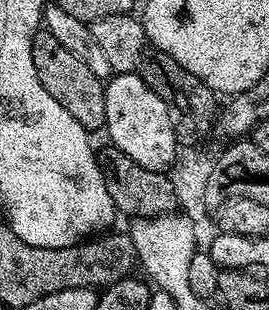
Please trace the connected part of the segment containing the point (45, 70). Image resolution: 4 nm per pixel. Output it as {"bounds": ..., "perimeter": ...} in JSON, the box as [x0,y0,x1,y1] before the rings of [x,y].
{"bounds":[30,30,106,133],"perimeter":[[[46,30],[36,32],[34,41],[30,45],[30,57],[34,57],[34,69],[38,73],[38,81],[42,81],[42,89],[78,121],[78,125],[85,127],[89,133],[96,133],[101,130],[106,121],[106,97],[104,89],[105,80],[94,77],[91,71],[79,57],[74,57],[74,53],[69,53],[57,39],[54,33]]]}

